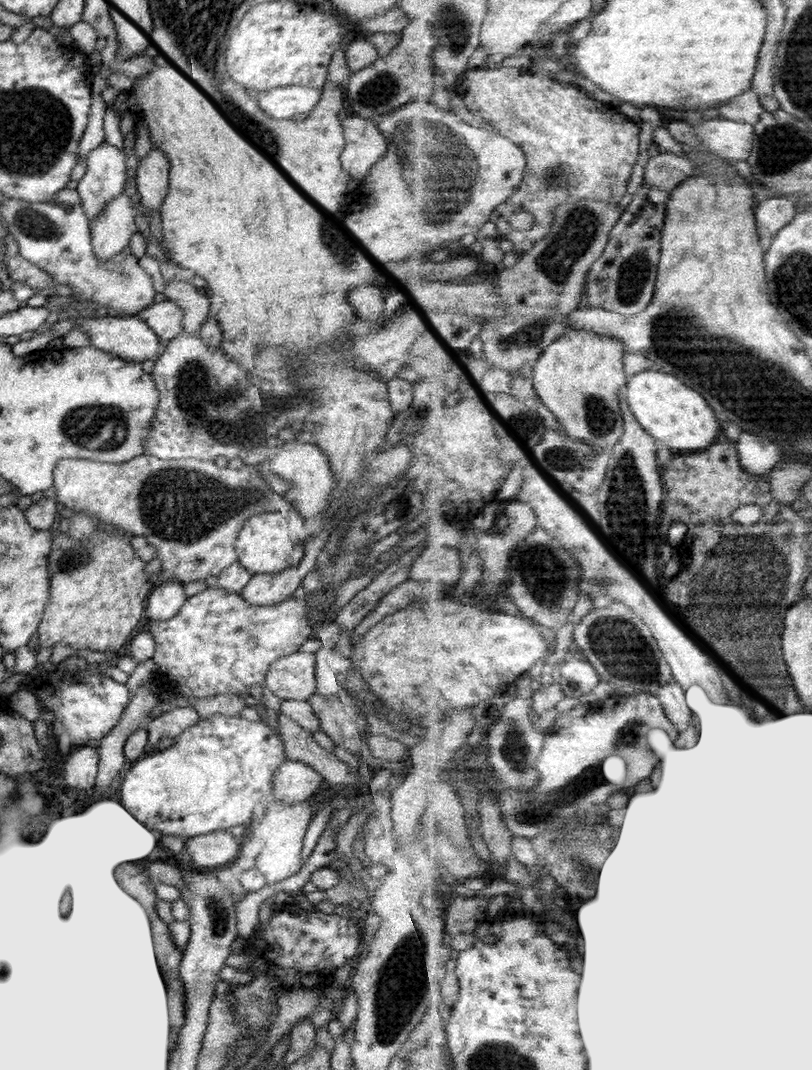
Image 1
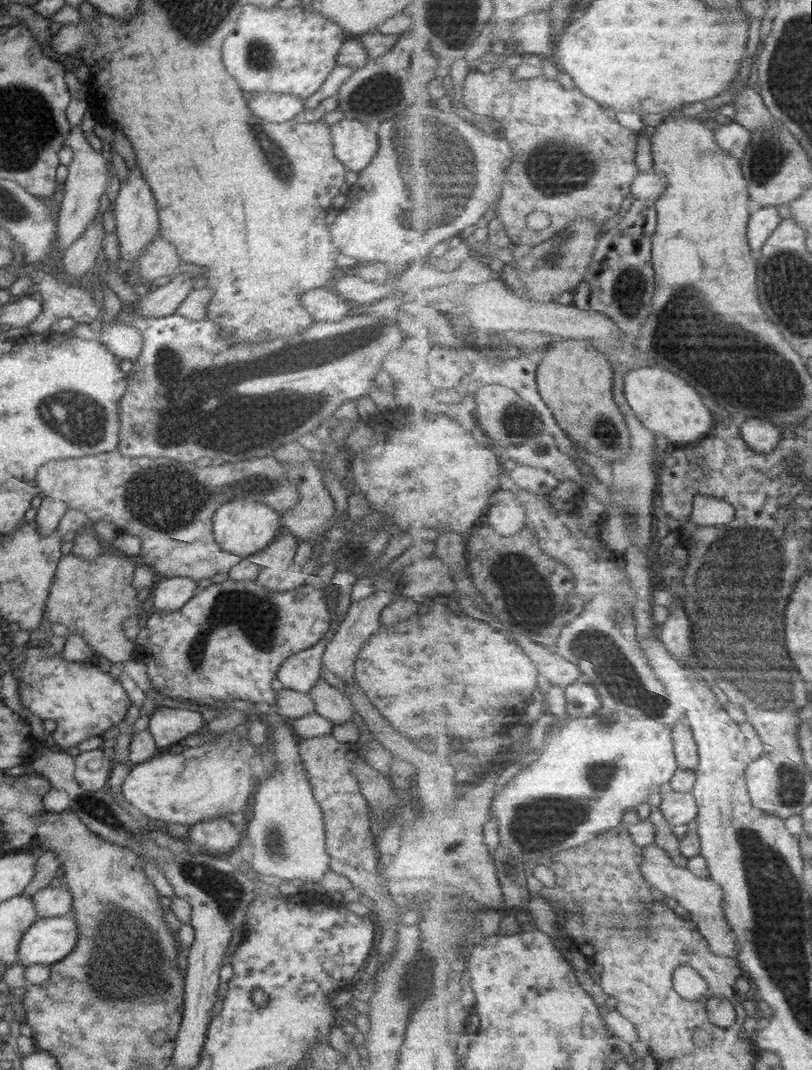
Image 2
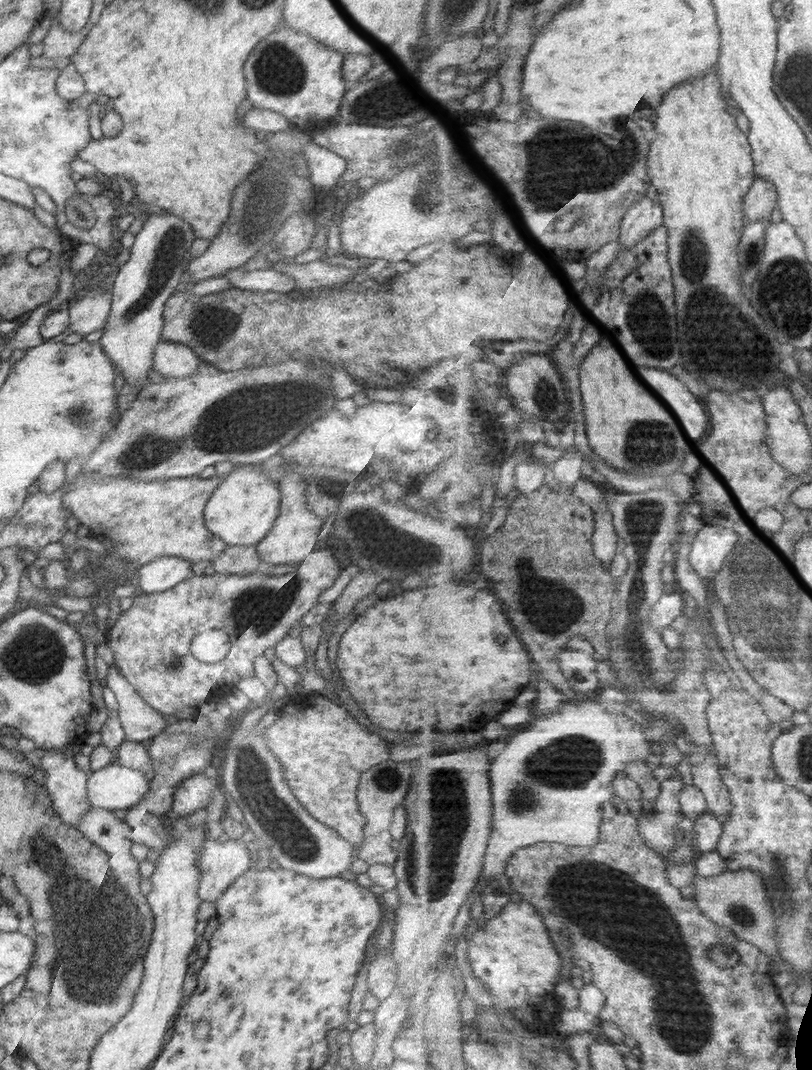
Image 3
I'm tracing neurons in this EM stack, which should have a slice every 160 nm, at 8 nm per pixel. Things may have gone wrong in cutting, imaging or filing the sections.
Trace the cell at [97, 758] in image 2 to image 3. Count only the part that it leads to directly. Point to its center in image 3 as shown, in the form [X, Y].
[67, 786]

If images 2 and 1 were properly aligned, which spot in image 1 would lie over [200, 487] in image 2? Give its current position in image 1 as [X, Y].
[218, 495]

